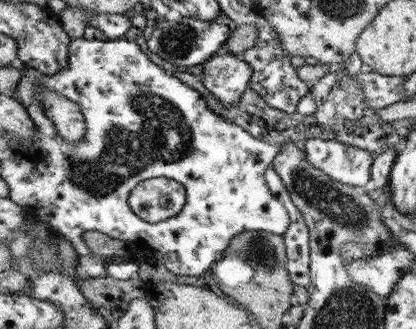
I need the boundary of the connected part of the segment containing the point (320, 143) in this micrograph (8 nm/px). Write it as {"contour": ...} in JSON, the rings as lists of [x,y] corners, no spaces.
{"contour":[[[312,138],[305,140],[302,145],[312,166],[323,171],[323,174],[327,174],[331,180],[337,180],[347,186],[365,188],[365,182],[372,178],[369,176],[369,170],[372,170],[371,162],[373,162],[371,151],[339,142],[337,139]]]}

